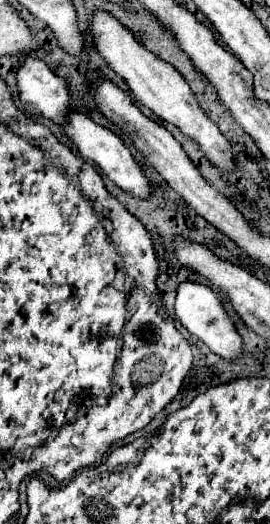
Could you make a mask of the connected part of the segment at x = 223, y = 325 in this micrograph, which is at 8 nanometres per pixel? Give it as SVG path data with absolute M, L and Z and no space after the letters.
M183 282L177 288L177 300L175 300L175 312L177 318L181 320L181 324L199 340L203 340L211 352L215 352L217 356L221 356L227 362L233 362L237 358L243 356L243 338L239 336L233 318L225 312L223 308L223 300L221 296L205 286L205 284L197 284L197 282Z

